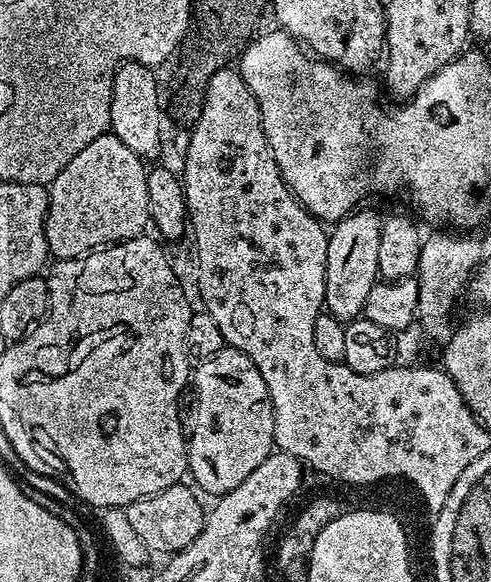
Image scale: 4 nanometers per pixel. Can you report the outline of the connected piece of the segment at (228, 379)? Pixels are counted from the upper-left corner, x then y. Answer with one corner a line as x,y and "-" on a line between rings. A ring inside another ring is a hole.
229,346
193,369
192,392
193,388
194,425
188,428
188,476
203,493
211,492
211,497
217,498
236,490
275,451
272,398
252,358

